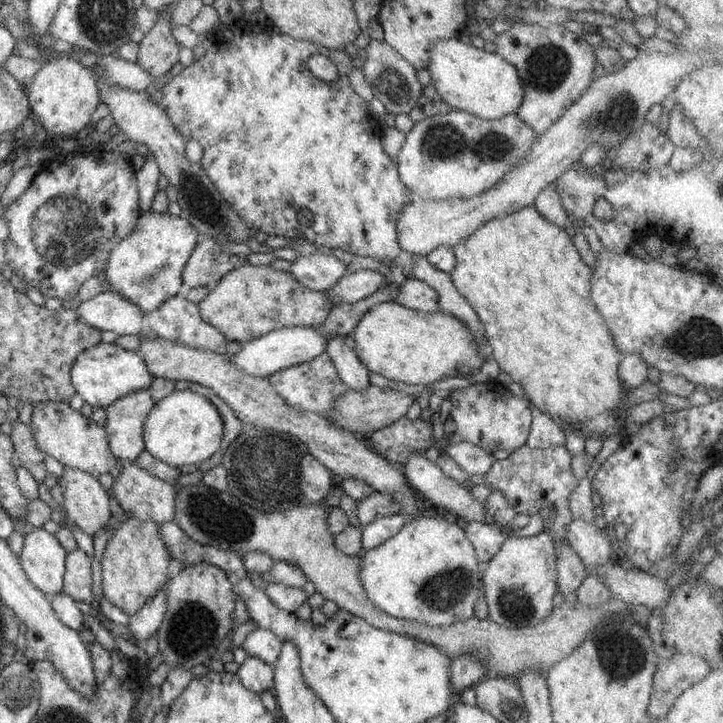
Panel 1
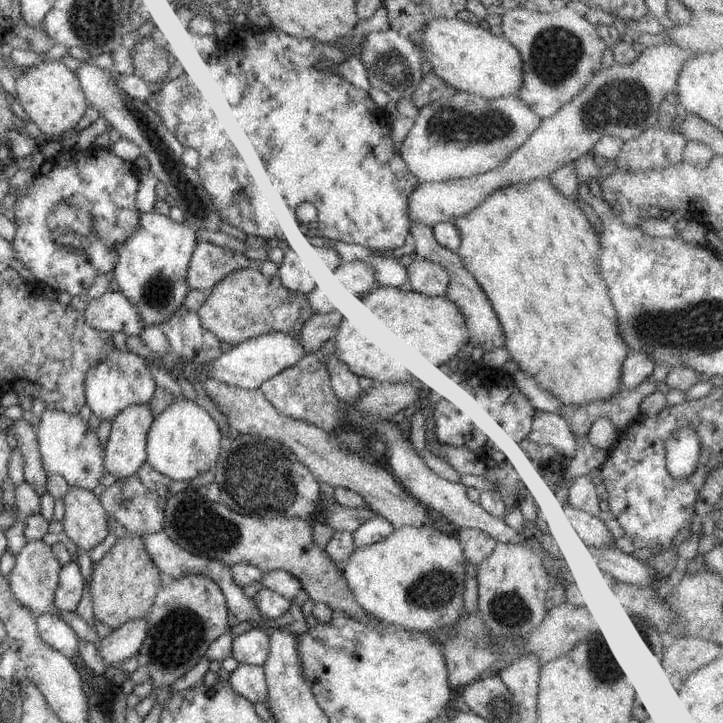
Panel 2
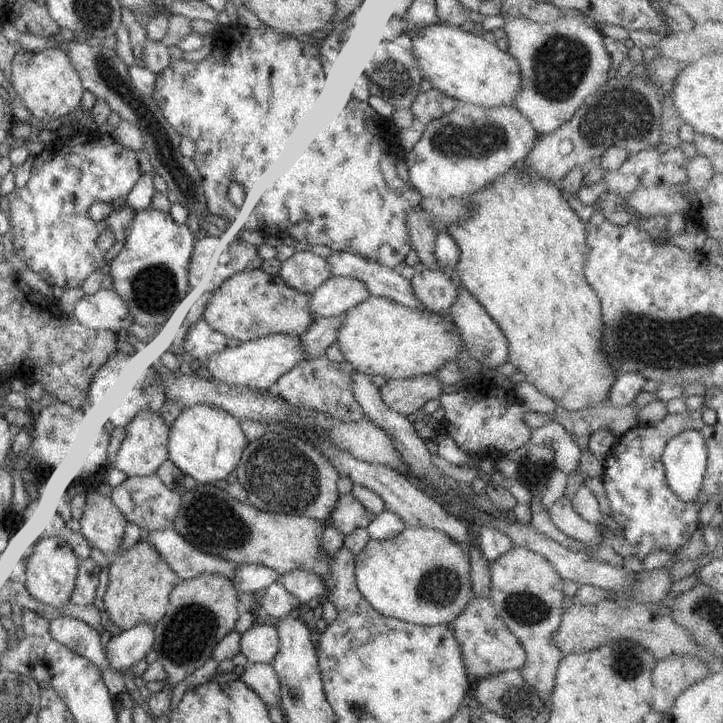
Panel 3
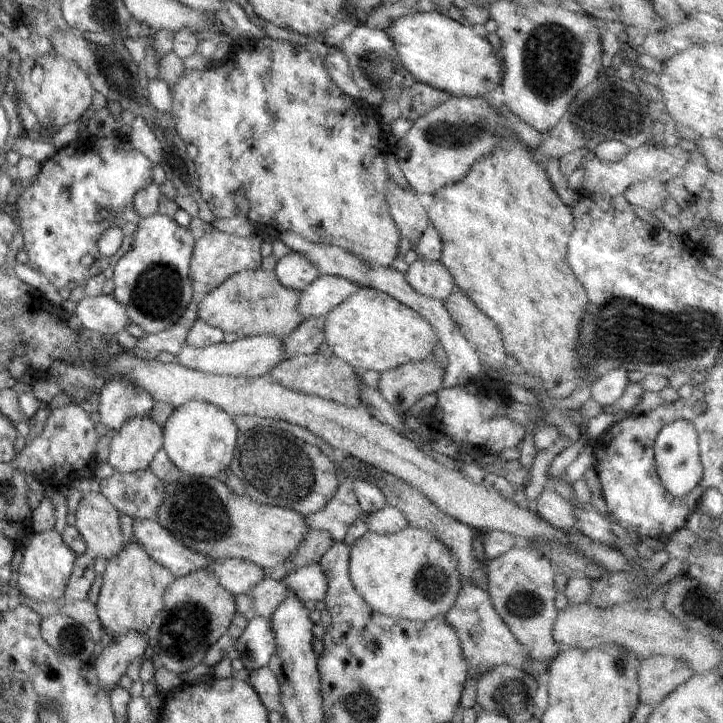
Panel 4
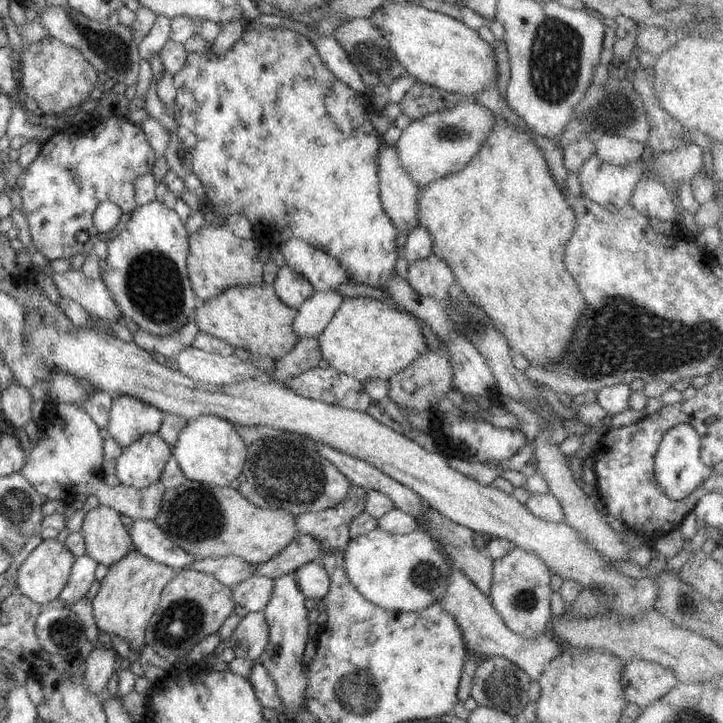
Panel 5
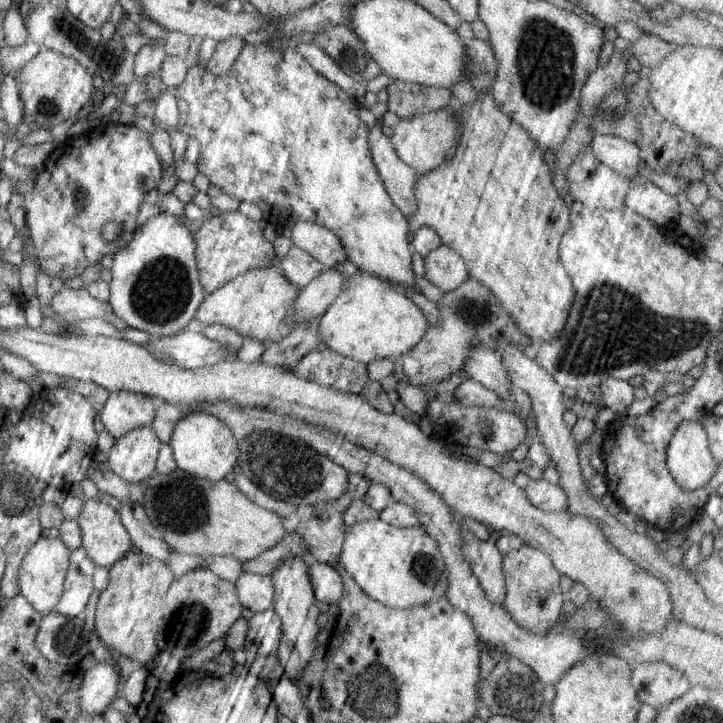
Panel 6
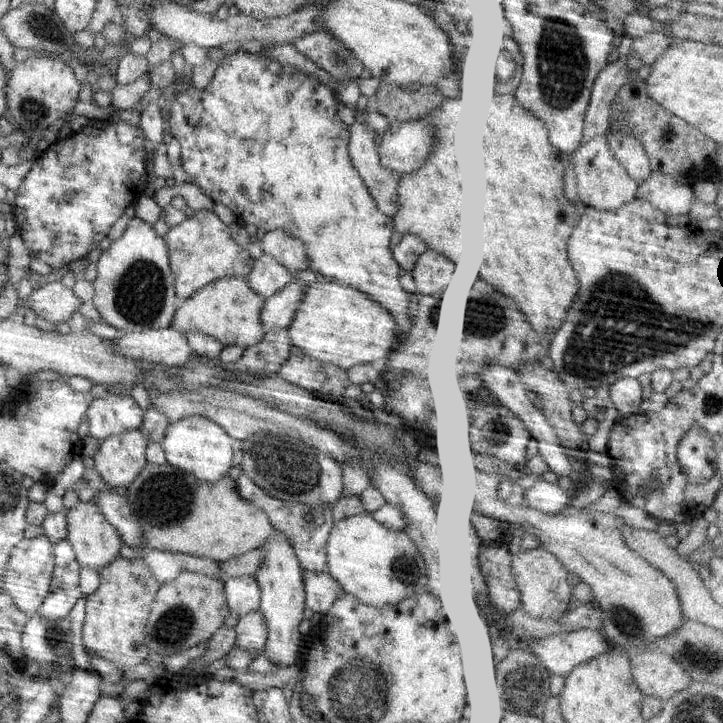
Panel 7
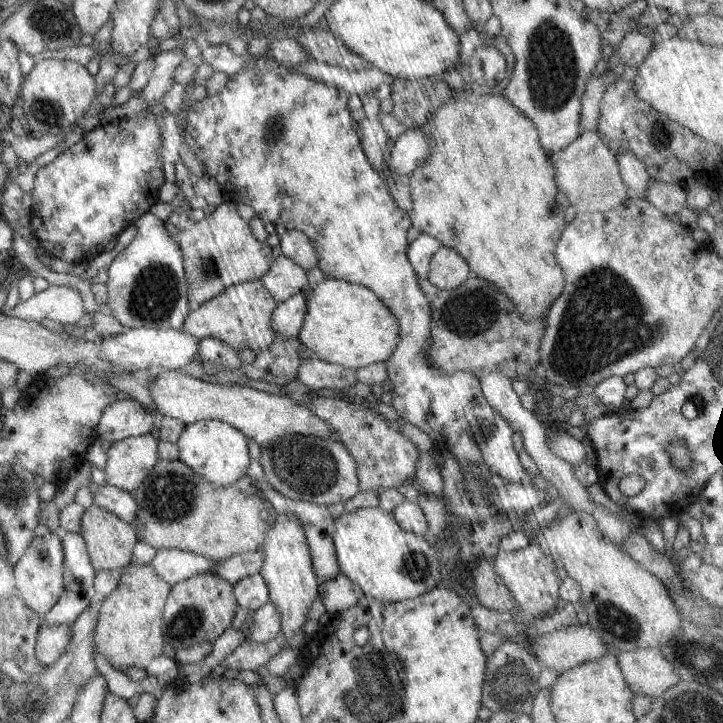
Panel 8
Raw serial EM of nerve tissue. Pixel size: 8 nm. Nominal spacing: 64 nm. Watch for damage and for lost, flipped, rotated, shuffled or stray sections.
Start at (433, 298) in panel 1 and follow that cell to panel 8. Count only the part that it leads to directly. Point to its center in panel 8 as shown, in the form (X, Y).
(447, 271)

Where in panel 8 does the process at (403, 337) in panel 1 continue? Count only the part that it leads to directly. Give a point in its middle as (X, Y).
(345, 323)

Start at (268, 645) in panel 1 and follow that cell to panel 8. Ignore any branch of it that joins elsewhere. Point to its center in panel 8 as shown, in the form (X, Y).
(265, 623)

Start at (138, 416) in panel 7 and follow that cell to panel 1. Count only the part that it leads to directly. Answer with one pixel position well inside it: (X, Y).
(105, 372)

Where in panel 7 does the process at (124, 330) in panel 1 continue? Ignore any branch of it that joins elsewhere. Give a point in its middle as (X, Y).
(55, 303)

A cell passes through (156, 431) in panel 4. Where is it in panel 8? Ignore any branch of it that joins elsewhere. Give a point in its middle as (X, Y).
(128, 461)

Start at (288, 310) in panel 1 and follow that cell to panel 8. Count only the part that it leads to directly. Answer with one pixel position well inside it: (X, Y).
(239, 317)

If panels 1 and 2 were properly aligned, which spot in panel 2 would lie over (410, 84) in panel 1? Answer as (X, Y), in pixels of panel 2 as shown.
(414, 71)

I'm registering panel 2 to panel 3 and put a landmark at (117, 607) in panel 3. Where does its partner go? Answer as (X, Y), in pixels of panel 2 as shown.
(101, 612)

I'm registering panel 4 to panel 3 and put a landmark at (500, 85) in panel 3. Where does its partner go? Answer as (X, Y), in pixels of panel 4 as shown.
(489, 78)

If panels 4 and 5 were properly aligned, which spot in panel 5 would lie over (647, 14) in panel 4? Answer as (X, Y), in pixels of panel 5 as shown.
(645, 9)

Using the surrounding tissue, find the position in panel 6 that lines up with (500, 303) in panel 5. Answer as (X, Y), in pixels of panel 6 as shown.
(506, 299)

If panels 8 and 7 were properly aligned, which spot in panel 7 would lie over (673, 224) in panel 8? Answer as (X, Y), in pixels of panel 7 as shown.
(682, 224)

